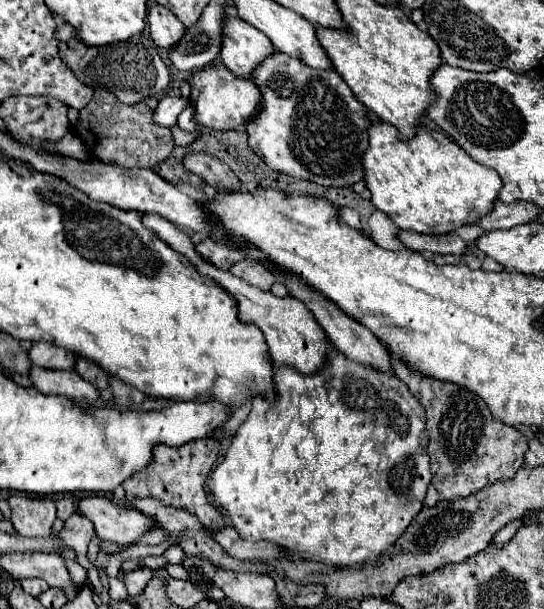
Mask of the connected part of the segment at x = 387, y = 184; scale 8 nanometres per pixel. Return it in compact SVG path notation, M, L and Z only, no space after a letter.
M373 123L367 133L369 147L361 163L365 171L365 185L371 191L371 203L375 209L383 211L399 229L411 229L427 235L451 233L489 213L497 201L497 193L501 189L497 171L473 161L457 143L453 143L443 133L419 125L413 139L401 141L397 129L393 129L389 123Z

